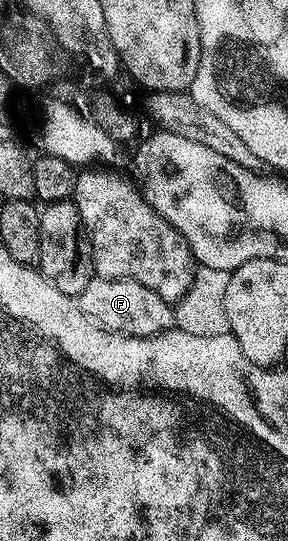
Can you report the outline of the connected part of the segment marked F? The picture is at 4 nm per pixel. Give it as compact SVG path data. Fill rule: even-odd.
M95 275L77 296L78 308L89 320L120 336L159 336L174 328L175 305L160 298L156 290L140 286L134 280L113 280Z

